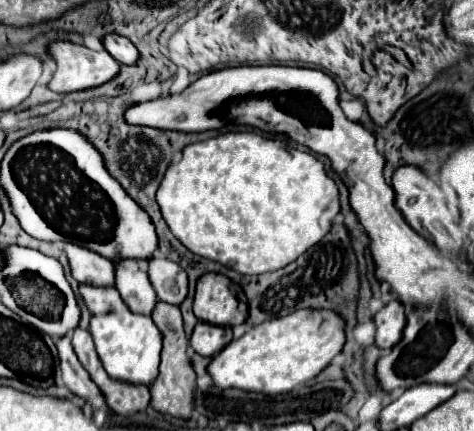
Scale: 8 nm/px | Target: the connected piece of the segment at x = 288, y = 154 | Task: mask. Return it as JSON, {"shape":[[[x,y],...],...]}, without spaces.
{"shape":[[[227,132],[227,134],[219,134],[217,138],[209,138],[207,142],[195,142],[191,146],[183,148],[183,158],[179,162],[173,162],[167,168],[167,174],[163,176],[163,182],[159,184],[157,204],[161,208],[163,220],[167,222],[169,230],[193,254],[215,260],[223,266],[229,266],[229,268],[237,270],[239,274],[265,274],[265,272],[273,272],[273,270],[279,270],[283,266],[291,264],[299,254],[303,254],[309,246],[317,244],[329,232],[331,220],[339,214],[339,192],[337,192],[335,182],[325,174],[323,162],[319,162],[313,154],[301,152],[297,148],[289,148],[281,140],[269,140],[269,138],[255,134],[255,132]]]}

